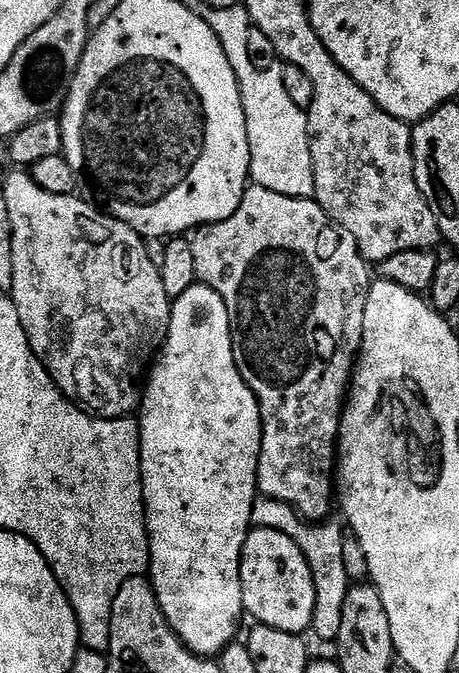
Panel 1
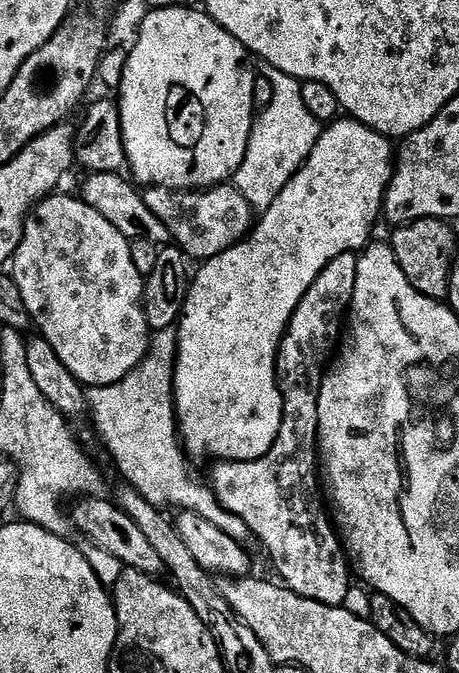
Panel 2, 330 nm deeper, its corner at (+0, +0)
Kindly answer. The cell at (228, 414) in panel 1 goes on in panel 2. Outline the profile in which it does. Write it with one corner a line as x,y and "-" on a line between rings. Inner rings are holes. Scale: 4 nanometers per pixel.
337,118
331,121
321,131
310,158
306,158
306,162
300,167
298,174
294,174
294,178
290,178
286,190
282,190
282,194
278,194
278,198
274,198
274,202
269,208
263,209
261,216
264,217
261,220
259,217
255,221
250,235
234,245
233,248
228,248
225,252
220,252
216,256
205,259
201,263
204,265
201,266
200,273
197,271
193,275
192,285
184,303
184,310
179,313
178,327
176,328
178,334
178,346
176,347
176,419
180,429
180,439
185,453
189,457
204,456
209,452
210,455
217,456
215,459
220,462
257,460
270,452
274,442
280,438
282,414
284,413
284,399
280,393
280,381
278,379
280,344
284,341
284,334
288,330
288,323
292,321
292,315
298,306
298,302
302,302
306,290
310,290
310,286
314,286
318,274
322,274
324,267
334,258
338,258
338,254
343,252
359,253
369,243
370,237
368,235
372,232
372,220
377,219
379,221
381,219
384,193
388,183
392,180
394,171
394,144
393,148
392,144
393,141
389,137
374,131
373,128
360,123
359,120

